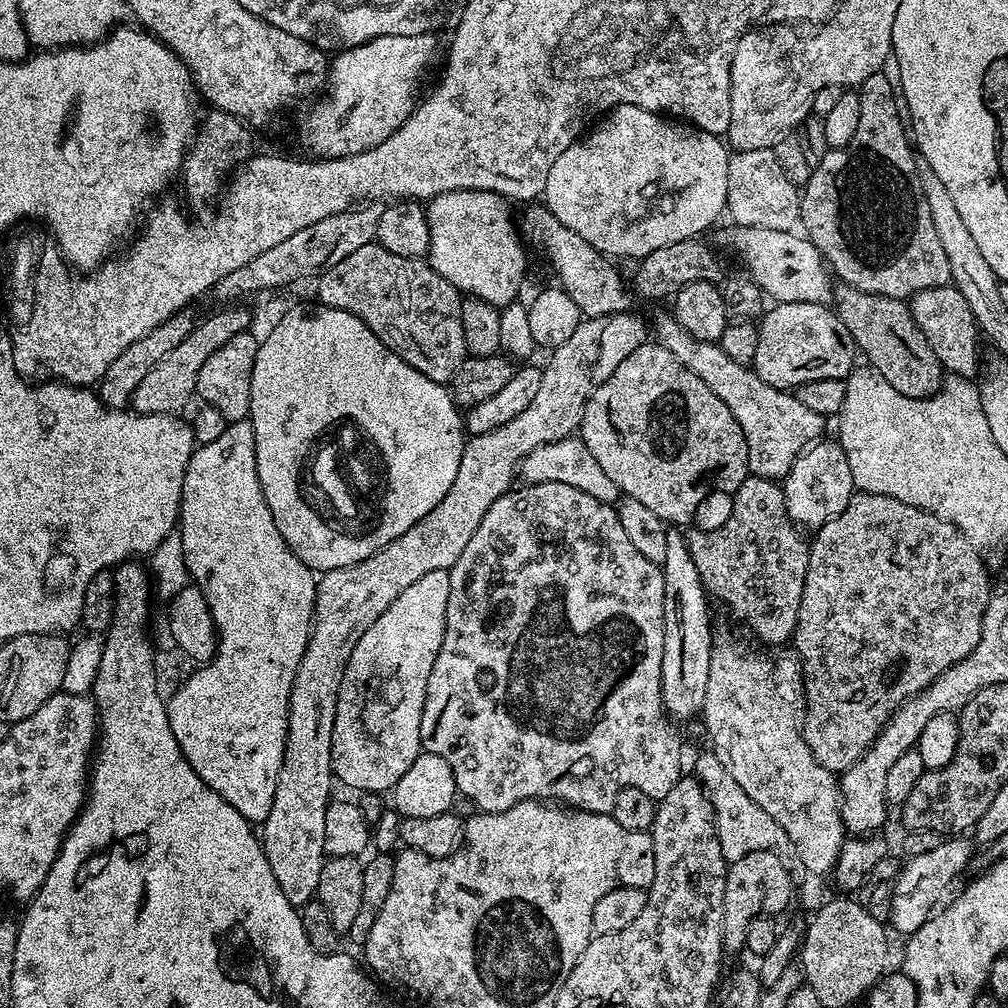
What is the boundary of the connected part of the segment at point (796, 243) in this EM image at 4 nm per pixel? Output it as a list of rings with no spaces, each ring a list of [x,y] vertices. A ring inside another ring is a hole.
[[[728,226],[724,232],[724,244],[728,248],[737,248],[740,251],[740,264],[745,268],[741,269],[760,287],[769,301],[778,304],[833,303],[834,280],[830,275],[830,268],[807,235],[799,231],[783,232]]]

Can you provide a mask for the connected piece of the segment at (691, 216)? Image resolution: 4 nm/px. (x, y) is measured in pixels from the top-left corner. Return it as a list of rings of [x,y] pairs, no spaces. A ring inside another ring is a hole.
[[[617,104],[587,135],[575,140],[569,148],[562,150],[562,154],[558,154],[554,166],[550,166],[550,174],[546,178],[542,200],[546,207],[552,211],[554,218],[558,218],[558,222],[562,222],[562,226],[574,230],[574,234],[578,234],[578,238],[586,238],[586,242],[590,242],[590,246],[594,246],[594,250],[603,252],[609,258],[617,258],[616,256],[643,258],[646,254],[654,254],[654,250],[662,250],[662,246],[674,246],[674,242],[697,239],[701,234],[704,234],[700,232],[706,231],[720,215],[722,217],[725,215],[728,203],[729,159],[729,149],[726,147],[725,141],[719,136],[704,132],[702,129],[687,122],[681,122],[679,119],[669,118],[650,110],[642,110],[642,106]]]

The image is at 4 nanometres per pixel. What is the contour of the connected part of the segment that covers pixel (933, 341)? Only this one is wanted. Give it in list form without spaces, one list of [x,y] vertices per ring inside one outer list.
[[[947,283],[934,286],[930,290],[922,290],[911,296],[910,307],[914,322],[918,322],[918,330],[926,334],[926,342],[930,342],[930,350],[934,350],[941,369],[953,376],[975,377],[982,364],[982,333],[976,326],[976,319],[966,298],[962,298],[958,289]]]

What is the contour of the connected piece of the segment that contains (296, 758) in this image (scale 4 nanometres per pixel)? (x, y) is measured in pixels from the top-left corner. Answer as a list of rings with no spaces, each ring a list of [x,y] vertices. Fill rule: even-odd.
[[[632,310],[612,312],[608,316],[590,316],[581,319],[578,330],[574,330],[574,334],[570,334],[570,338],[566,338],[566,342],[562,342],[557,348],[551,349],[549,356],[552,357],[549,358],[548,365],[543,365],[542,386],[538,386],[538,394],[534,394],[534,402],[530,402],[530,406],[526,406],[526,410],[522,410],[522,414],[518,414],[518,418],[510,418],[510,422],[506,422],[506,426],[498,426],[486,434],[472,436],[471,439],[465,443],[464,449],[462,450],[462,458],[458,462],[458,474],[454,478],[454,482],[450,486],[446,498],[442,498],[442,502],[438,502],[438,506],[434,506],[434,510],[430,510],[430,514],[426,514],[426,518],[422,518],[417,524],[410,526],[410,530],[406,530],[406,534],[394,538],[394,542],[390,542],[385,548],[378,550],[370,558],[366,558],[362,562],[358,562],[349,568],[335,568],[334,570],[323,573],[323,575],[319,577],[316,585],[316,614],[312,622],[312,634],[308,637],[308,645],[302,654],[302,662],[296,671],[296,677],[292,683],[290,698],[288,699],[288,740],[284,744],[282,770],[278,774],[278,786],[274,790],[272,809],[266,819],[262,821],[262,843],[264,845],[266,858],[270,862],[270,870],[274,870],[274,878],[278,878],[278,884],[282,886],[282,892],[286,894],[286,898],[292,904],[304,906],[315,897],[318,878],[322,874],[322,866],[326,859],[326,853],[324,851],[324,835],[326,834],[326,810],[330,803],[330,797],[333,795],[333,793],[331,794],[332,784],[334,785],[334,773],[332,771],[332,735],[334,734],[334,722],[336,721],[338,690],[342,686],[342,678],[344,677],[344,672],[348,668],[348,659],[354,654],[354,650],[358,646],[362,634],[366,634],[366,630],[370,630],[370,626],[374,626],[374,622],[378,622],[378,618],[381,614],[390,607],[394,602],[394,598],[398,598],[398,594],[402,594],[402,590],[406,590],[406,586],[414,586],[414,582],[418,582],[418,578],[422,578],[426,574],[434,574],[434,570],[448,572],[454,566],[454,562],[458,562],[462,550],[466,550],[466,542],[470,542],[474,530],[478,530],[478,522],[482,522],[486,510],[490,510],[490,506],[494,506],[494,502],[497,498],[513,487],[514,481],[518,476],[518,465],[520,461],[523,460],[524,456],[530,454],[538,446],[549,444],[550,442],[558,442],[562,438],[573,435],[573,433],[579,429],[580,419],[584,413],[584,407],[586,406],[586,402],[594,394],[594,390],[598,390],[598,386],[602,386],[602,382],[606,382],[606,378],[610,378],[610,374],[614,374],[614,370],[618,370],[618,366],[622,366],[622,362],[626,358],[630,358],[630,354],[634,354],[634,350],[638,350],[638,346],[645,344],[649,339],[649,336],[649,325],[647,328],[647,326],[644,325],[643,318],[635,316],[635,314],[632,313]]]

